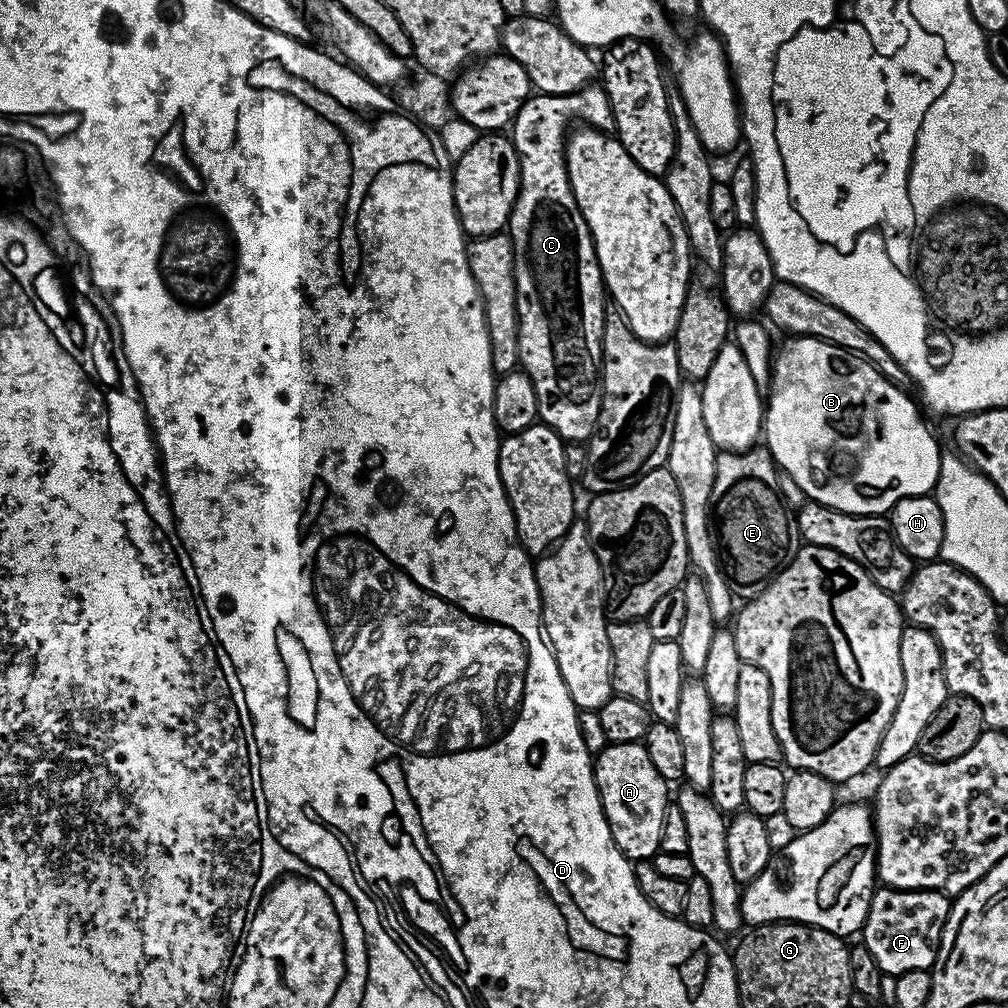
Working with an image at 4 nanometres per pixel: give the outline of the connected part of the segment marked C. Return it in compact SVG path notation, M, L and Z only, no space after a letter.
M589 86L587 88L579 88L577 92L571 92L565 96L545 96L543 94L533 94L522 106L522 110L518 114L520 120L520 128L516 128L510 132L512 144L518 150L518 162L520 163L520 193L512 207L512 218L510 221L510 235L512 245L514 246L514 290L516 291L516 305L518 306L518 350L520 351L519 367L530 378L530 382L534 382L534 394L538 394L538 420L541 424L547 424L556 433L561 436L566 430L572 428L584 428L588 426L592 432L596 431L596 423L600 417L600 393L602 391L602 365L600 363L600 355L602 354L602 330L604 329L604 313L606 311L606 289L604 279L600 273L598 266L598 258L596 257L596 247L592 241L590 230L586 226L586 218L582 218L582 210L578 206L578 202L572 193L570 186L570 178L568 177L568 167L564 161L566 145L564 145L564 135L568 132L568 123L571 120L585 120L588 124L593 124L596 128L608 134L615 133L616 123L614 122L614 114L612 107L608 101L608 96L604 93L603 87Z

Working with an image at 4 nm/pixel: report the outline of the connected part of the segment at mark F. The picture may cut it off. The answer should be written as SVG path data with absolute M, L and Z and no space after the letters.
M880 886L873 891L872 901L868 907L868 917L864 920L862 929L862 942L866 946L866 950L870 950L870 954L874 954L874 962L878 962L881 973L890 974L889 977L895 978L904 975L905 972L922 972L931 969L937 963L936 951L940 948L940 935L944 932L944 923L948 920L948 902L949 897L940 891L912 891L910 889L898 889Z

